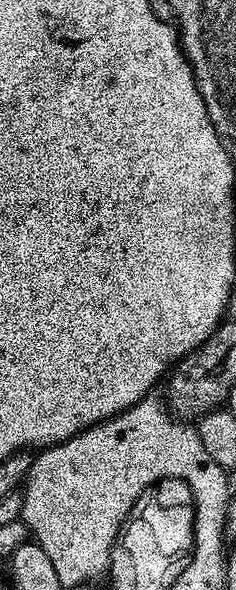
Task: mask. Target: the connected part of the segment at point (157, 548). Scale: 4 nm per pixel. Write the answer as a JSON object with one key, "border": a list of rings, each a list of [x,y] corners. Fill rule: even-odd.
{"border":[[[165,478],[149,486],[130,509],[126,522],[148,526],[148,530],[134,530],[134,536],[142,540],[142,546],[138,546],[140,554],[191,557],[194,548],[194,497],[189,488],[180,484],[179,478]]]}

